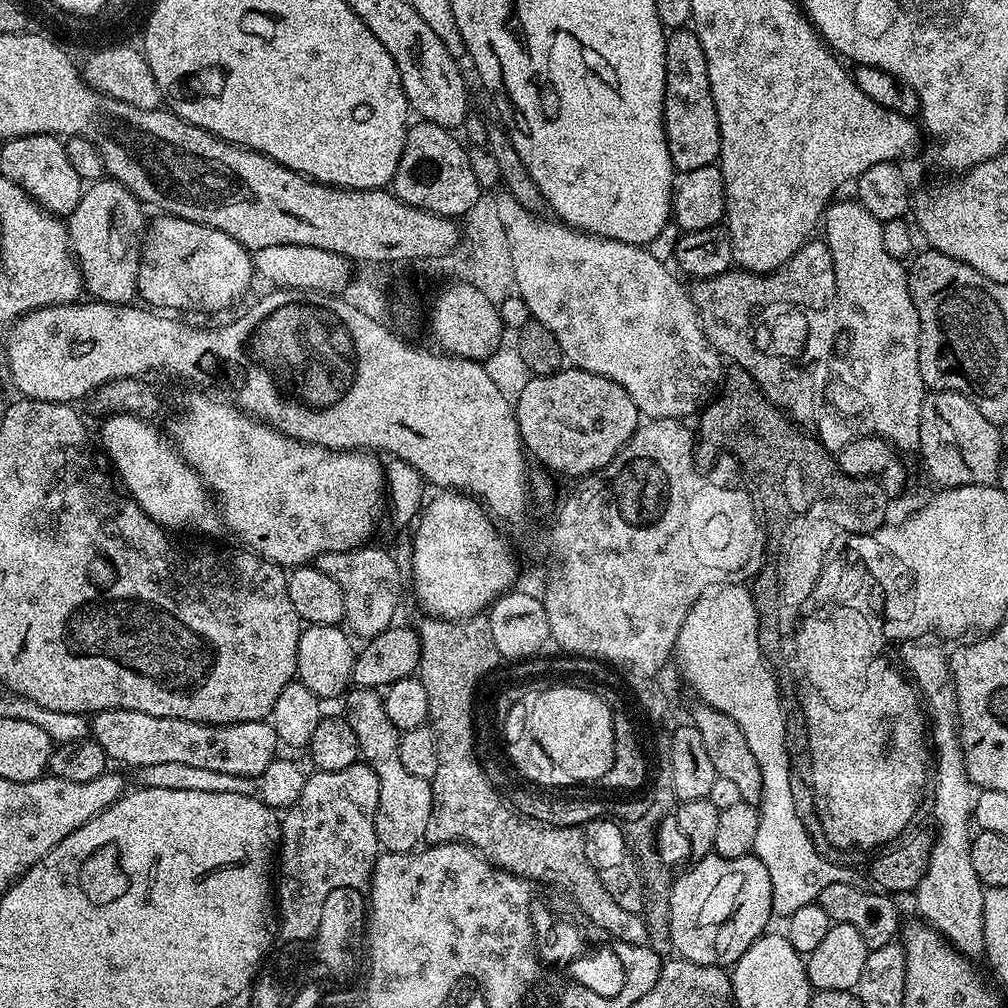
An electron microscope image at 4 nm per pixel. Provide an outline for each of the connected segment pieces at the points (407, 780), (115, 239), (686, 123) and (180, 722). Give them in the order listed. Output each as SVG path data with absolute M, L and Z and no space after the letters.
M353 687L347 696L346 719L350 722L350 730L354 730L358 738L363 763L371 766L378 778L376 837L380 847L384 852L413 851L419 845L416 843L423 841L428 834L432 809L431 783L414 778L414 774L409 774L406 766L402 766L402 758L398 758L400 731L390 722L390 718L386 718L383 695L375 688Z
M105 178L83 189L75 210L66 217L72 255L84 277L84 292L103 304L131 304L136 296L142 237L146 231L145 205L126 186Z
M672 30L664 42L666 54L666 90L664 91L664 133L666 146L670 150L673 169L683 174L698 170L698 166L710 166L720 159L720 123L718 110L714 106L714 94L710 90L710 74L702 42L698 42L695 31Z
M111 708L110 710L102 710L95 713L90 720L90 736L98 742L98 746L102 746L102 750L108 755L109 761L120 764L129 764L133 770L139 770L148 766L164 765L165 762L182 762L183 765L198 766L199 769L214 770L219 774L230 774L236 776L244 776L247 778L258 778L266 770L266 766L270 766L270 762L277 759L278 741L276 732L273 730L271 723L264 720L255 720L254 722L242 722L241 724L199 724L198 722L190 722L182 718L158 718L154 714L142 714L138 710L122 710L121 708Z

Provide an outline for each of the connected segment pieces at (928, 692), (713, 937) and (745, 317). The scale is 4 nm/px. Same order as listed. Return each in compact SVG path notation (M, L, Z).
M928 640L905 641L902 645L902 658L905 669L912 672L913 681L920 691L927 706L926 712L930 721L930 742L934 751L934 800L932 812L936 820L938 834L935 833L930 862L926 866L926 874L916 887L914 899L916 908L923 919L931 924L953 948L969 958L976 958L984 952L984 885L978 874L974 874L974 866L970 865L970 846L972 845L972 823L976 811L979 789L969 779L965 769L965 756L961 748L959 735L959 716L957 714L957 692L952 684L951 665L947 653Z
M715 854L701 856L689 872L679 873L670 894L670 932L674 949L683 959L695 964L731 966L736 963L759 936L769 931L768 923L774 920L770 873L755 854L742 858L722 858Z
M812 238L807 244L791 256L781 268L775 268L772 272L745 272L743 270L729 270L717 276L705 276L691 285L690 295L692 305L700 319L702 330L713 348L721 357L733 360L737 365L748 364L748 340L757 342L757 333L752 329L752 323L758 320L761 310L771 309L773 306L788 306L793 304L796 308L821 312L826 306L836 303L836 279L834 278L834 258L830 258L830 250L823 239Z

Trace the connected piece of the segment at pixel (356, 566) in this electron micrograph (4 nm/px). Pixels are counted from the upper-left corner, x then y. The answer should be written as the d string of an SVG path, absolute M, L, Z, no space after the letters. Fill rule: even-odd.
M361 546L350 550L330 550L316 557L314 567L322 570L326 578L336 583L342 590L344 603L343 623L353 633L371 638L393 627L396 607L400 604L400 572L395 555L384 548Z

